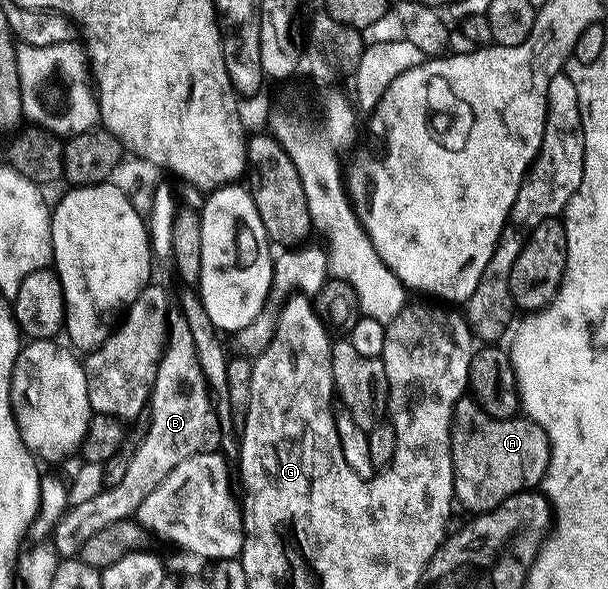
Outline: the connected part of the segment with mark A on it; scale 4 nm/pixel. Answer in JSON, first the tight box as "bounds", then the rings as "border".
{"bounds":[450,396,550,514],"border":[[[463,396],[454,406],[454,419],[450,425],[450,455],[454,465],[454,497],[457,505],[474,514],[482,514],[485,510],[495,510],[512,496],[541,487],[550,463],[550,441],[544,428],[530,418],[493,418],[478,407],[473,397]]]}

